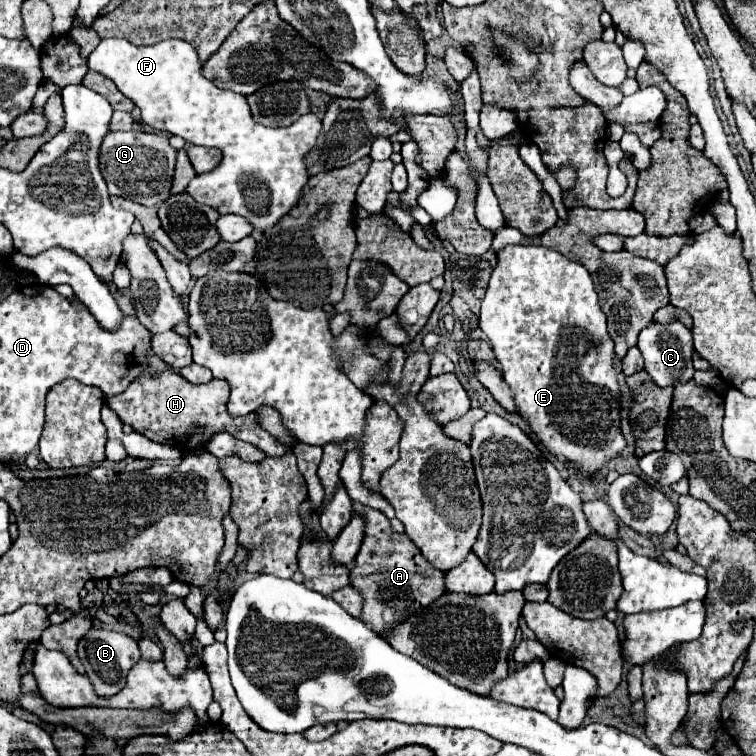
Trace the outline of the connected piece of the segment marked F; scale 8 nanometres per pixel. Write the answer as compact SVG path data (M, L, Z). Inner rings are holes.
M105 38L91 52L89 68L113 80L115 86L129 100L135 102L135 106L141 110L143 122L149 124L151 128L159 132L167 130L175 136L181 136L189 144L223 150L223 162L215 170L195 176L189 182L187 192L197 202L209 204L221 214L241 214L245 220L249 220L253 230L259 232L271 230L293 206L297 206L301 198L301 190L309 180L305 156L315 148L317 138L321 134L321 120L313 112L301 116L297 122L293 122L287 128L265 128L263 124L253 122L247 100L241 98L241 94L231 90L221 90L213 82L209 82L201 74L201 62L197 50L189 42L183 42L179 38L169 38L153 46L135 46L125 38Z

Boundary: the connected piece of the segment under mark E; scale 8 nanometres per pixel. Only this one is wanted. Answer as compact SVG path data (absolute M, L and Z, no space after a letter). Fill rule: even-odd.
M509 244L497 250L497 266L481 302L479 328L491 340L503 380L513 392L517 414L553 456L577 466L579 474L595 474L625 450L613 340L607 332L607 318L599 306L595 284L583 264L545 246Z

